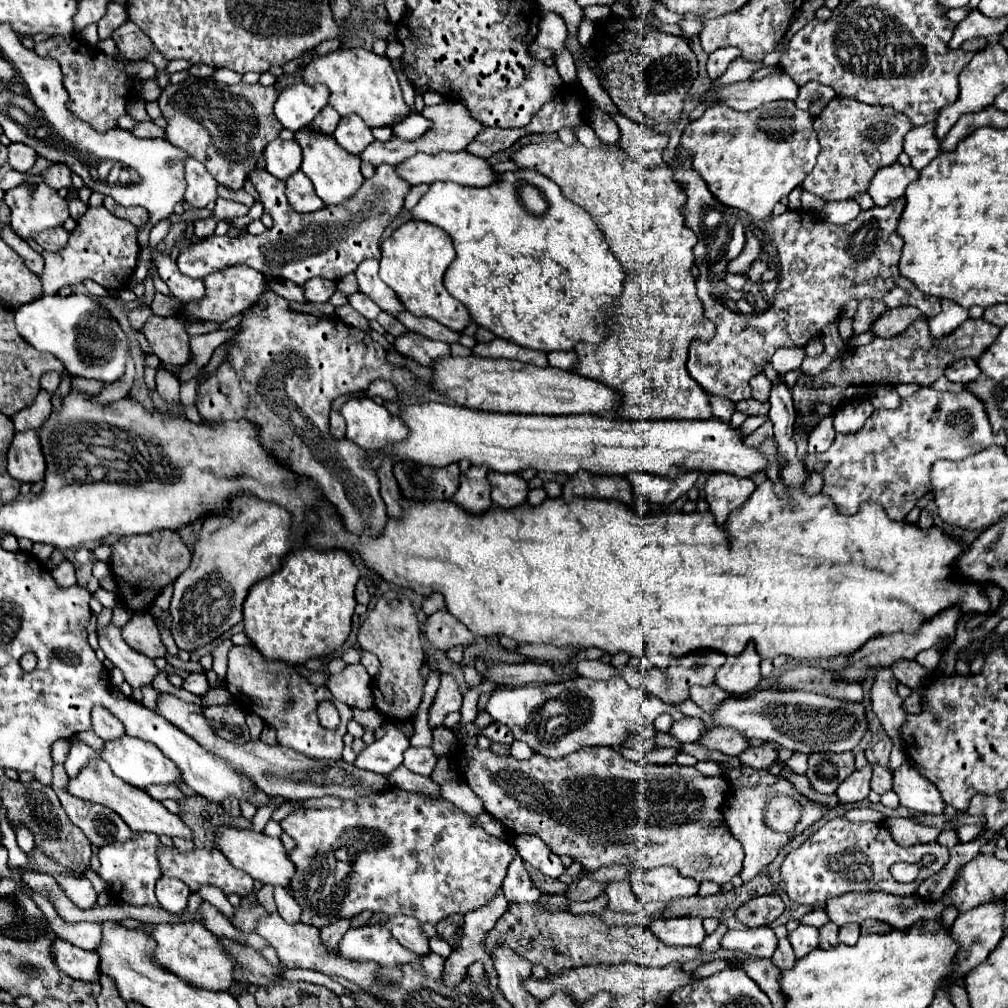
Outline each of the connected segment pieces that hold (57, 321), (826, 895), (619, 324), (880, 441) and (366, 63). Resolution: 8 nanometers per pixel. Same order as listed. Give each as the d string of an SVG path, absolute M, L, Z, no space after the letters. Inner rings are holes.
M71 294L67 298L37 298L35 302L15 310L15 326L19 336L27 344L37 348L39 352L59 356L71 376L93 378L107 384L123 378L129 350L127 334L121 330L117 320L89 296Z
M835 818L825 822L815 834L811 834L797 850L789 852L781 864L781 878L785 882L787 896L795 904L807 904L811 908L825 908L825 902L843 896L847 892L867 892L883 890L891 894L911 894L917 892L923 878L933 876L947 862L949 850L937 842L901 846L893 840L885 824L881 822L849 822L845 818ZM923 854L935 854L935 862L921 868L917 880L903 884L891 876L891 866L895 862L915 864Z
M545 140L545 142L539 142L539 144L527 144L523 146L521 150L517 150L511 158L519 168L531 168L531 170L537 170L539 174L547 176L549 180L553 180L559 188L561 188L561 194L565 198L569 198L571 202L579 204L581 208L585 208L589 212L589 216L597 222L597 226L601 228L601 232L605 234L607 238L607 244L611 248L611 252L615 254L615 258L619 258L623 270L627 272L627 278L625 278L625 284L623 284L623 294L619 298L619 306L611 306L609 308L609 314L611 314L611 322L609 322L609 334L607 338L593 346L589 342L579 342L575 346L575 352L579 356L579 362L577 362L577 368L575 372L579 376L585 376L585 378L593 378L593 380L599 380L611 388L615 388L621 396L623 396L623 404L619 408L619 414L623 418L633 418L633 420L669 420L669 418L675 418L675 420L703 420L707 416L711 416L711 408L709 408L709 396L707 392L703 392L703 388L699 384L695 384L695 380L691 380L687 368L685 368L685 362L687 362L687 352L689 352L689 346L695 338L699 340L709 340L715 332L715 324L711 324L709 318L705 318L705 310L697 298L697 290L695 290L695 280L691 276L691 266L693 266L693 252L691 248L697 244L697 238L695 238L695 232L689 230L685 226L685 218L683 214L679 212L679 206L677 204L683 204L685 196L683 196L683 190L679 188L679 184L673 180L673 172L671 168L667 166L667 162L661 162L659 166L653 168L653 172L647 172L645 168L641 168L635 160L631 160L631 156L627 156L627 152L623 152L623 148L619 144L601 144L597 148L585 148L581 142L575 142L571 146L563 144L561 140Z
M931 386L921 388L911 398L903 398L901 406L895 410L875 410L865 426L855 434L837 434L831 448L823 454L809 454L807 456L807 470L819 472L825 480L823 494L831 496L831 500L837 506L837 512L841 514L855 514L859 512L859 506L863 502L877 502L883 506L887 516L895 522L905 520L907 512L915 506L915 502L931 490L929 484L929 470L935 460L947 458L947 460L963 460L969 454L981 452L989 446L1007 446L1007 438L1001 434L991 432L989 418L985 414L985 408L981 400L971 396L969 392L937 392Z
M365 48L335 50L323 58L311 60L303 68L303 82L307 82L309 86L325 84L331 92L331 106L341 116L361 116L369 124L369 128L393 126L397 120L403 120L413 112L413 108L403 100L403 92L389 58L381 58Z

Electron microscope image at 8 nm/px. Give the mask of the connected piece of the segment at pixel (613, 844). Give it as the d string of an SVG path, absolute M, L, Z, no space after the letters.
M477 746L471 748L463 748L461 752L461 764L463 764L463 778L469 784L469 788L483 800L485 812L489 812L493 818L497 818L505 828L509 828L515 834L535 834L539 836L557 856L571 856L573 860L581 862L587 870L597 870L605 864L611 862L619 862L619 864L631 864L633 868L657 868L657 866L675 866L679 872L683 872L683 876L691 876L695 880L713 880L717 884L725 884L731 882L731 878L735 874L741 872L741 864L743 864L743 846L727 832L725 826L719 826L721 816L721 804L725 794L729 792L729 782L723 776L715 776L715 778L707 778L703 776L697 768L689 768L689 766L659 766L659 764L647 764L647 768L643 764L631 762L631 760L623 760L619 756L617 750L613 748L599 748L599 746L591 746L591 748L581 748L569 756L563 758L549 758L543 754L533 754L529 760L515 760L513 756L497 756L495 752L481 750Z

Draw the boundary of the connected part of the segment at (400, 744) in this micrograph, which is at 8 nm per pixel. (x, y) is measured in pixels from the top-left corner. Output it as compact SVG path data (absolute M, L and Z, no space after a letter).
M383 722L385 736L369 744L355 760L355 766L367 768L389 776L397 766L403 764L403 752L409 748L409 738L391 722Z

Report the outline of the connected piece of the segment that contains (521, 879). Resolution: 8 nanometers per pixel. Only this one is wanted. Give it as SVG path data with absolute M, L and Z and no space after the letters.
M515 848L515 858L509 864L509 870L507 870L507 876L503 880L502 888L505 888L505 892L507 892L509 904L536 902L541 896L541 894L536 894L536 888L528 888L523 858L517 854L517 848Z

